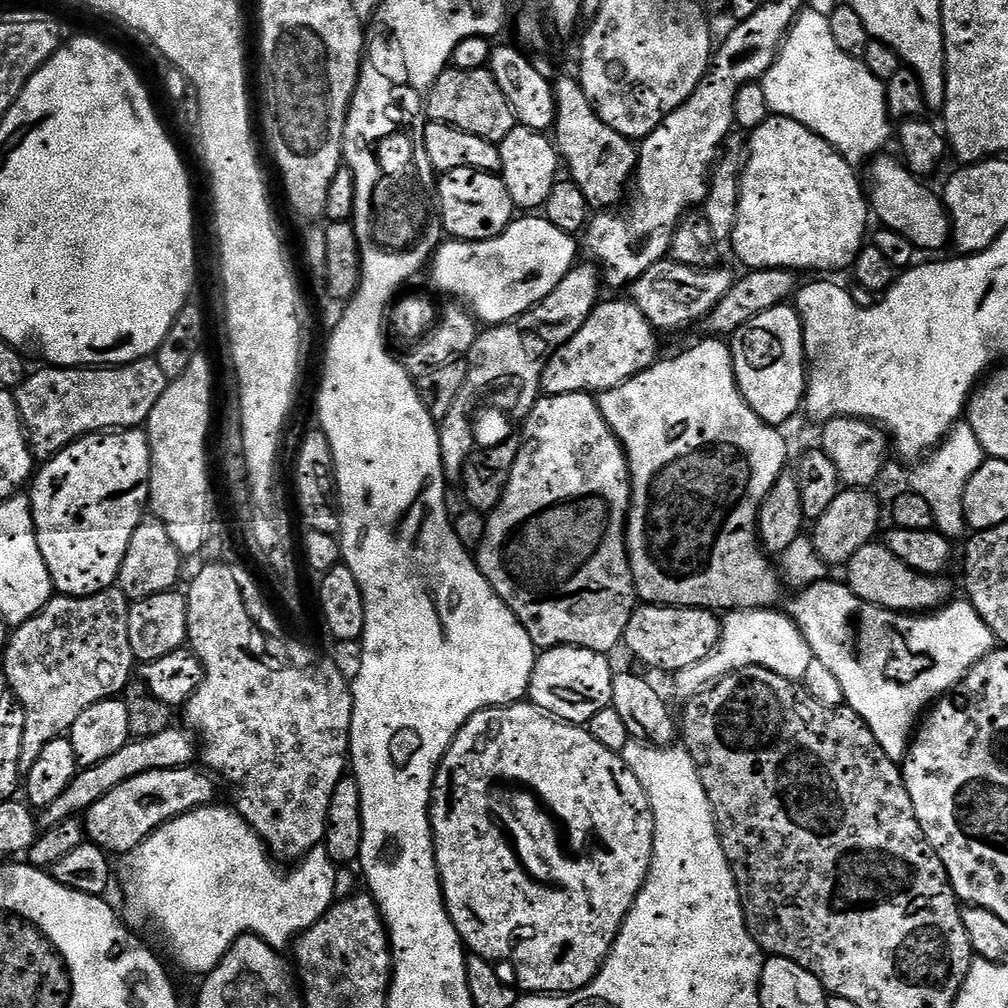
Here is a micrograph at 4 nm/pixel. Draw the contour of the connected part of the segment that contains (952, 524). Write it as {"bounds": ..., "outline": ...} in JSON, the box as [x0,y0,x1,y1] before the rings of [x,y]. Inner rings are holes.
{"bounds":[911,422,985,542],"outline":[[[957,422],[931,453],[925,455],[915,465],[917,468],[912,472],[911,491],[926,498],[930,510],[934,510],[935,531],[941,532],[953,542],[959,541],[959,536],[963,537],[966,532],[963,492],[971,476],[985,464],[985,461],[984,451],[978,442],[978,434],[974,434],[974,430],[966,422]]]}

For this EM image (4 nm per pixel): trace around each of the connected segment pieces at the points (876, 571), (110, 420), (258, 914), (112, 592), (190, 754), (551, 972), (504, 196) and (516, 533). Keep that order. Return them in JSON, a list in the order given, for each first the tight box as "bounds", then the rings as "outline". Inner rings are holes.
[{"bounds":[846,542,949,614],"outline":[[[880,542],[870,543],[858,550],[858,554],[854,554],[848,561],[846,571],[846,583],[854,595],[867,604],[879,604],[881,608],[890,608],[894,612],[924,614],[941,607],[949,599],[948,584],[944,578],[911,571]]]},{"bounds":[14,358,169,462],"outline":[[[154,358],[115,366],[40,367],[44,368],[38,369],[33,376],[32,373],[25,375],[14,392],[20,419],[28,433],[28,447],[40,462],[51,460],[67,444],[82,436],[91,436],[93,432],[147,425],[150,410],[158,406],[158,398],[162,398],[169,381]]]},{"bounds":[124,806,337,978],"outline":[[[209,806],[206,808],[195,808],[192,812],[187,812],[181,816],[168,820],[158,830],[151,832],[140,845],[137,846],[130,854],[132,860],[128,864],[128,873],[124,876],[124,900],[128,903],[128,916],[126,920],[129,925],[137,926],[144,919],[153,920],[160,927],[162,935],[168,939],[168,948],[172,951],[172,956],[185,968],[188,972],[193,972],[197,978],[203,978],[208,973],[213,972],[218,966],[218,962],[222,962],[222,958],[230,950],[230,946],[234,946],[234,942],[240,936],[260,936],[268,945],[277,950],[284,950],[284,947],[291,945],[296,937],[301,936],[306,930],[310,930],[310,926],[314,926],[314,922],[318,922],[318,918],[322,918],[328,913],[334,901],[337,899],[336,894],[336,874],[337,865],[332,863],[323,846],[313,848],[303,860],[295,865],[293,872],[288,872],[283,876],[277,865],[270,859],[270,853],[264,846],[263,840],[256,835],[256,831],[240,816],[239,812],[228,808],[216,808],[217,806]]]},{"bounds":[2,586,136,774],"outline":[[[118,586],[96,592],[93,596],[53,595],[48,605],[34,618],[15,625],[7,644],[3,645],[4,668],[2,674],[8,680],[8,692],[22,702],[26,712],[26,730],[22,737],[21,773],[27,774],[30,766],[38,762],[38,754],[50,742],[67,737],[78,717],[103,700],[119,697],[134,676],[136,655],[130,650],[130,626],[128,625],[129,600]]]},{"bounds":[39,726,198,829],"outline":[[[173,726],[162,730],[162,734],[154,734],[154,738],[129,739],[128,744],[122,746],[122,750],[118,750],[118,754],[110,754],[110,758],[106,758],[106,762],[98,762],[89,768],[80,768],[70,782],[66,794],[62,794],[62,798],[57,798],[55,802],[50,802],[50,806],[46,806],[39,813],[39,827],[41,829],[53,828],[62,822],[79,817],[87,812],[90,806],[94,806],[94,802],[98,802],[98,798],[110,794],[110,790],[114,790],[114,786],[122,786],[122,782],[130,782],[130,778],[138,778],[138,774],[146,774],[150,770],[189,767],[195,756],[197,759],[198,744],[191,731],[179,727]]]},{"bounds":[432,702,654,994],"outline":[[[531,702],[506,704],[502,708],[483,708],[462,726],[450,750],[442,758],[432,783],[432,841],[436,847],[436,869],[444,891],[444,905],[469,953],[486,960],[509,960],[516,971],[515,983],[528,994],[567,994],[585,988],[599,974],[620,933],[626,914],[648,877],[654,850],[652,807],[642,790],[642,782],[624,764],[623,755],[606,750],[594,742],[587,727],[565,724],[549,716]]]},{"bounds":[434,168,514,240],"outline":[[[473,168],[445,172],[435,185],[434,200],[438,205],[438,219],[443,231],[453,240],[492,240],[506,231],[514,219],[510,194],[503,179],[495,172]]]},{"bounds":[474,392,638,653],"outline":[[[587,392],[561,396],[541,395],[523,424],[525,437],[520,440],[518,458],[514,458],[514,470],[510,470],[510,482],[506,482],[506,490],[498,506],[487,513],[486,534],[479,548],[475,549],[474,559],[486,582],[490,582],[490,586],[500,595],[502,602],[506,602],[506,606],[518,618],[526,634],[530,634],[537,649],[547,650],[567,646],[611,653],[611,648],[621,647],[626,622],[630,622],[630,614],[638,606],[636,573],[630,570],[628,557],[628,511],[632,505],[634,491],[634,478],[628,473],[628,453],[620,444],[620,437],[612,433],[612,427],[606,422],[604,409],[598,403],[597,397]]]}]

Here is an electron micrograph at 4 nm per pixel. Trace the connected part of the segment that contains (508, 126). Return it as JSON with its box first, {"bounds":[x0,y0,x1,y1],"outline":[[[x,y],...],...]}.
{"bounds":[426,66,518,146],"outline":[[[451,66],[445,68],[428,91],[426,116],[431,122],[449,124],[458,130],[466,130],[466,134],[478,134],[478,138],[486,138],[486,142],[497,146],[504,141],[506,134],[510,134],[510,130],[518,127],[514,110],[510,102],[506,102],[506,94],[502,94],[502,86],[498,86],[488,68],[478,70],[458,70]]]}

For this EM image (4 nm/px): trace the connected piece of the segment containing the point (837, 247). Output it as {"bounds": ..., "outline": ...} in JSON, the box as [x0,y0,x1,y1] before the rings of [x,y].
{"bounds":[730,115,870,274],"outline":[[[769,115],[762,126],[751,129],[746,140],[744,177],[740,180],[738,222],[730,241],[737,258],[745,264],[743,267],[748,270],[805,268],[808,272],[816,272],[812,274],[836,274],[832,272],[839,268],[851,269],[870,232],[870,200],[856,172],[857,169],[846,163],[830,142],[802,126],[802,122]]]}

